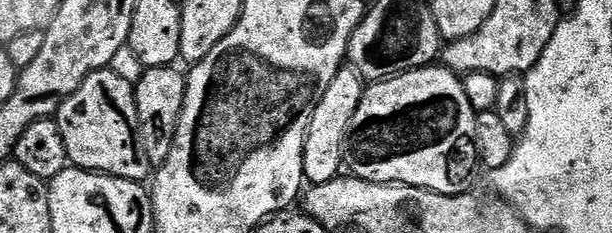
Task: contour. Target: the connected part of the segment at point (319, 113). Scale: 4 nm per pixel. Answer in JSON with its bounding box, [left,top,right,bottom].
[302,65,364,184]

